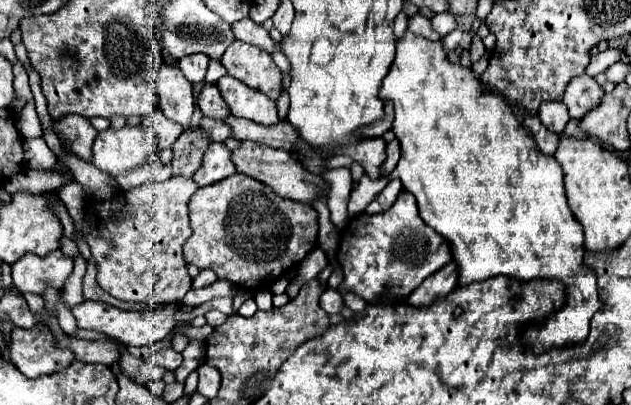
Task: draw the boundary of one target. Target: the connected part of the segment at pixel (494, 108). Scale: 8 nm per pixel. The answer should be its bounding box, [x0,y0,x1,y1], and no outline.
[381,31,603,351]

